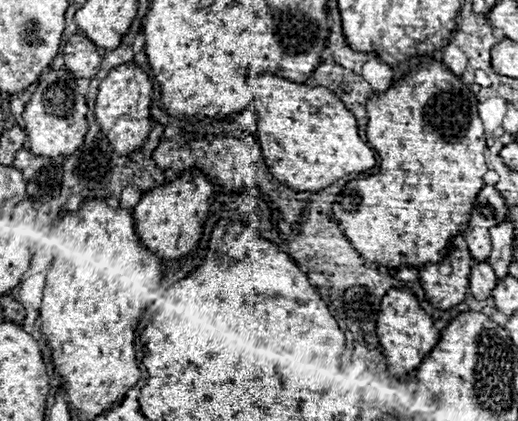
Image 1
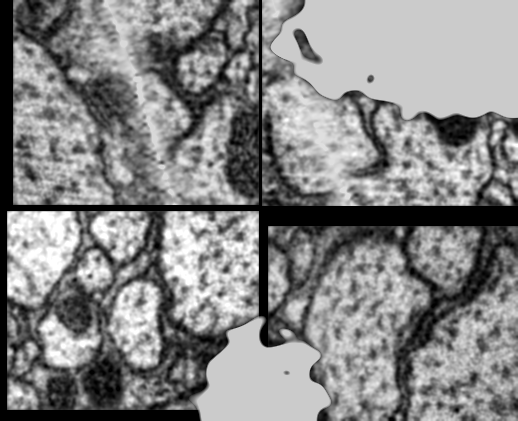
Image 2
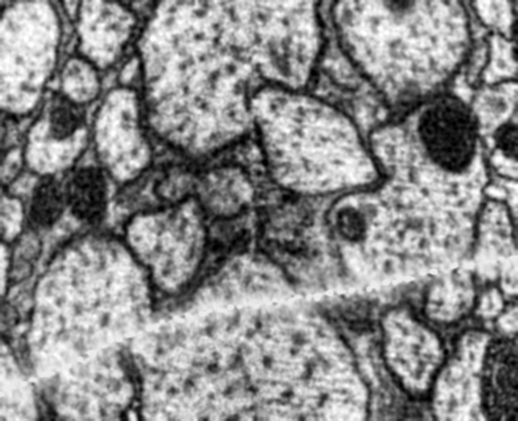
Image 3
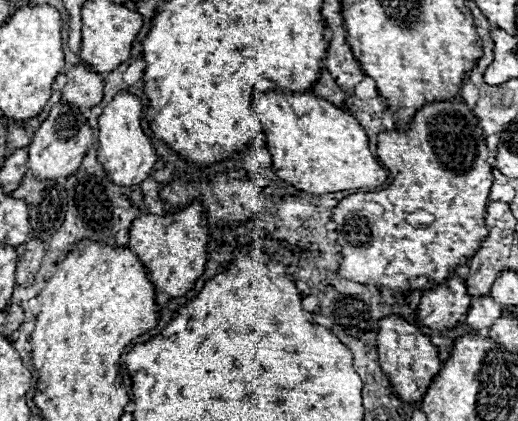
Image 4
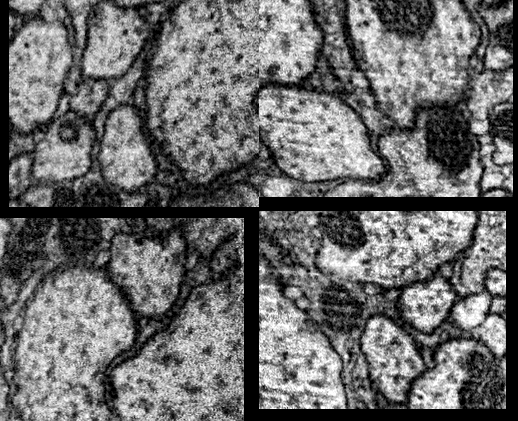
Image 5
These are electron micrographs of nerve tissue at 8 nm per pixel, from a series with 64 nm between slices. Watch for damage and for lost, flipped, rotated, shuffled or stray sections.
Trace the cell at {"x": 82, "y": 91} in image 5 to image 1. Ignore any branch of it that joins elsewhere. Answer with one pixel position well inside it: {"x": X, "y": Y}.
{"x": 81, "y": 58}

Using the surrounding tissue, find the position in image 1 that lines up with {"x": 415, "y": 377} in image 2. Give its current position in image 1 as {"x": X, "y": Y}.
{"x": 152, "y": 358}

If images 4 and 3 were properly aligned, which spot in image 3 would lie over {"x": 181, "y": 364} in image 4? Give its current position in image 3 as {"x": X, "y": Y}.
{"x": 186, "y": 362}

